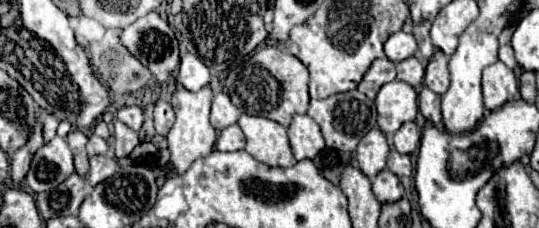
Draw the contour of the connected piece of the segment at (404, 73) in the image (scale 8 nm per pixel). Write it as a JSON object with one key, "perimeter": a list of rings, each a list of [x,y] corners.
{"perimeter":[[[409,57],[401,63],[397,63],[397,79],[405,81],[413,87],[419,87],[423,83],[423,73],[425,73],[425,67],[417,57]]]}

